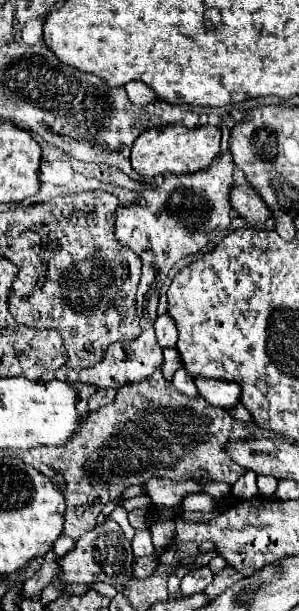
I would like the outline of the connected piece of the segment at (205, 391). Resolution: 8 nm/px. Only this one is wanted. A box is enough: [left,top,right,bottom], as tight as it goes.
[193,375,239,409]

